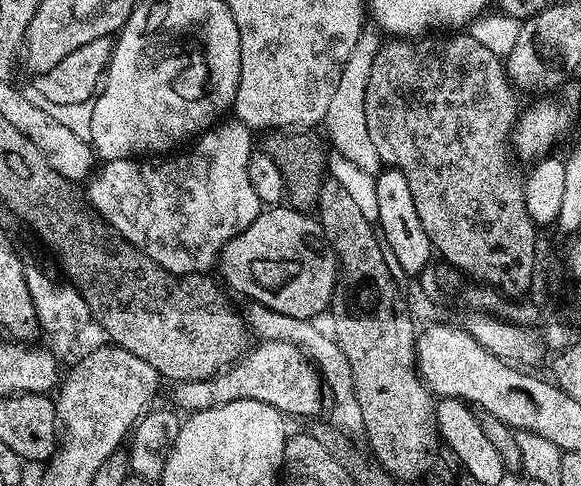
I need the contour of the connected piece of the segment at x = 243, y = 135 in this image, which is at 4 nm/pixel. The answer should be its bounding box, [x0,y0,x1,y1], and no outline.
[88,122,260,276]

